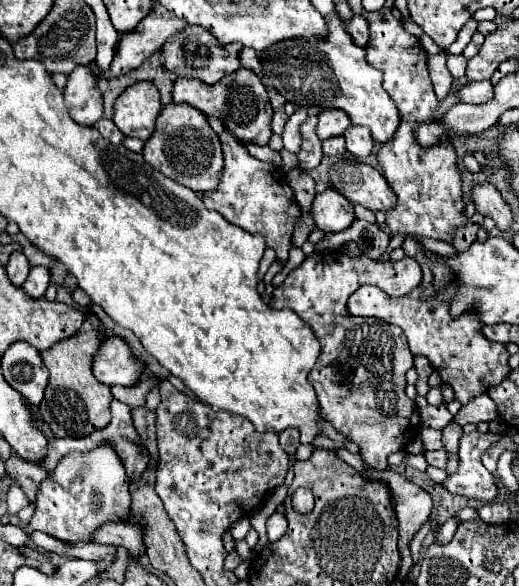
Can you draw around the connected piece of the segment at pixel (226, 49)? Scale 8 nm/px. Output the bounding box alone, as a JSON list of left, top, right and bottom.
[161,25,243,85]

